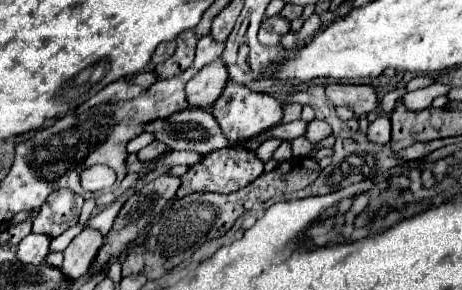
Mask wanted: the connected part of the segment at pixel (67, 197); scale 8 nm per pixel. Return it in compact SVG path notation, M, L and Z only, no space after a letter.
M59 188L49 194L47 202L41 206L33 220L33 232L49 234L51 238L75 226L81 214L83 198L67 188Z

